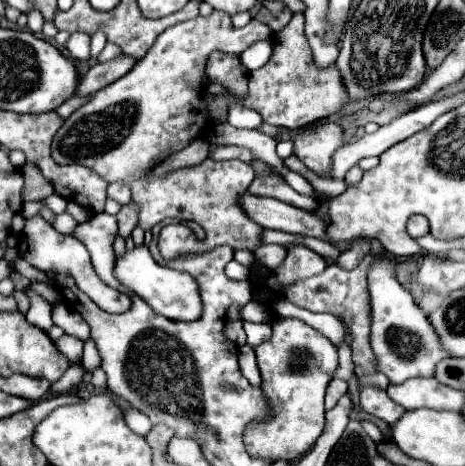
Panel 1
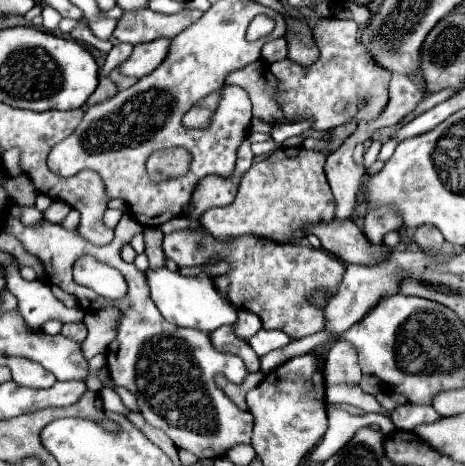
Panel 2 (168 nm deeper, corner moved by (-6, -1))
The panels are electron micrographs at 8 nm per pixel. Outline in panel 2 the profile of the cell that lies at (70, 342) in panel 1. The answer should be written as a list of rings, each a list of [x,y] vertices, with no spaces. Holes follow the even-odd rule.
[[[77,322],[77,324],[63,324],[63,330],[61,334],[77,340],[77,342],[83,342],[87,338],[87,328],[83,322]]]

